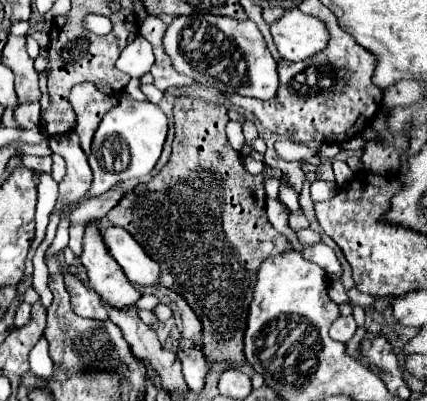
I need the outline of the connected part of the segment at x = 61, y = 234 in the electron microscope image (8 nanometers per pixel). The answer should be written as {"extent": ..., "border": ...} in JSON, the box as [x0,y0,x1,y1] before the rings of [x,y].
{"extent":[48,219,68,255],"border":[[[60,219],[60,225],[58,225],[58,231],[56,231],[56,237],[52,241],[52,247],[48,249],[48,255],[56,255],[58,251],[62,251],[66,245],[68,245],[68,219]]]}

